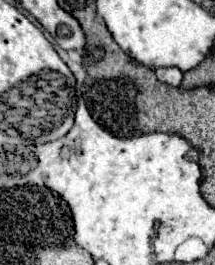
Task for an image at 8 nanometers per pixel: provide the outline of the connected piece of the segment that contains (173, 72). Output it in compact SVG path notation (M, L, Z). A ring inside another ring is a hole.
M156 68L156 78L170 86L180 86L184 72L180 68Z

